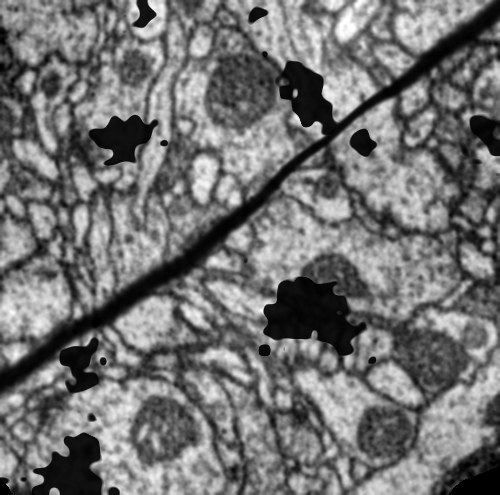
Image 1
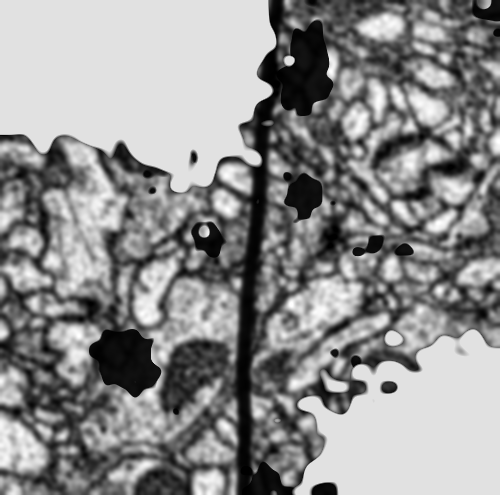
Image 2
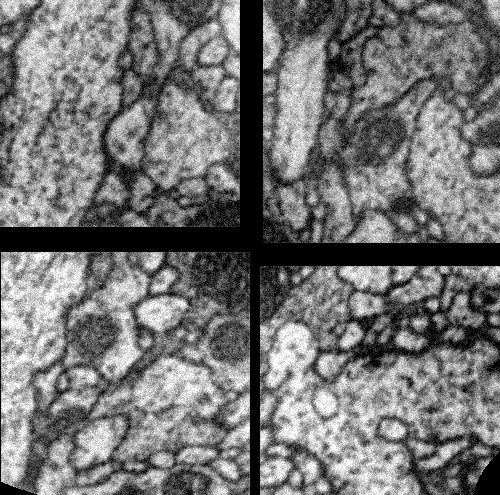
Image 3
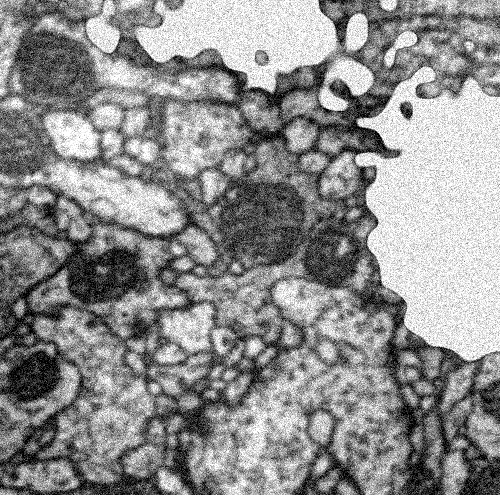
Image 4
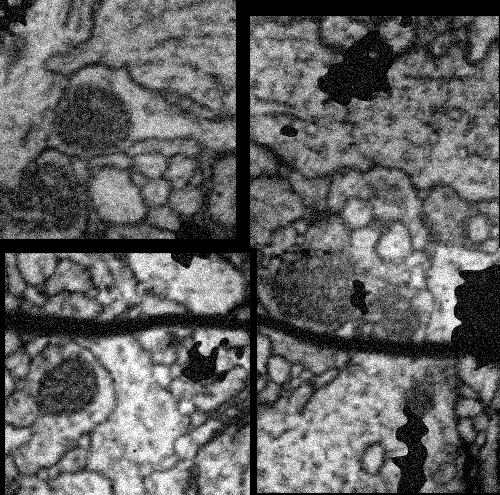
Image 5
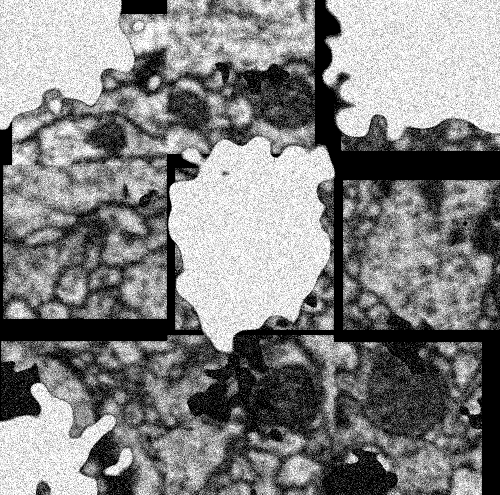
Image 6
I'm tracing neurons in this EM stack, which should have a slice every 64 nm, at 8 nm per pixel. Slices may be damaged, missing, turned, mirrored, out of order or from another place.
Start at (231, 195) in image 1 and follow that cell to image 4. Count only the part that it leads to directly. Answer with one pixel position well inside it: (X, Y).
(314, 162)

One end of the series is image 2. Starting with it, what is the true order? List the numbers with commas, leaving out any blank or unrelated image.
2, 1, 6, 3, 4, 5

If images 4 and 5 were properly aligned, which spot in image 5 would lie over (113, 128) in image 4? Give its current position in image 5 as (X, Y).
(149, 182)

